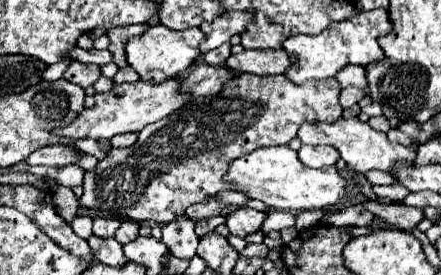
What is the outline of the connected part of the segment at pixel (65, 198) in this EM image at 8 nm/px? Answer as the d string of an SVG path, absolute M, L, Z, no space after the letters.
M58 185L56 192L53 195L52 201L56 205L56 211L60 215L64 215L64 219L70 223L76 217L78 211L78 199L72 189Z

